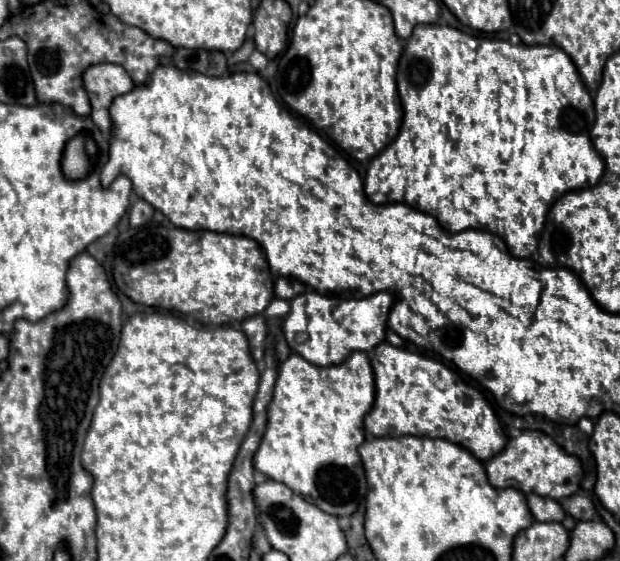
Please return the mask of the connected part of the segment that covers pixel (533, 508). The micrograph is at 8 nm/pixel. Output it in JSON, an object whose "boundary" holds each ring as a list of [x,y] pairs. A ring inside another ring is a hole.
{"boundary":[[[529,495],[527,505],[535,521],[563,521],[565,519],[565,511],[555,499],[545,499],[541,495]]]}

